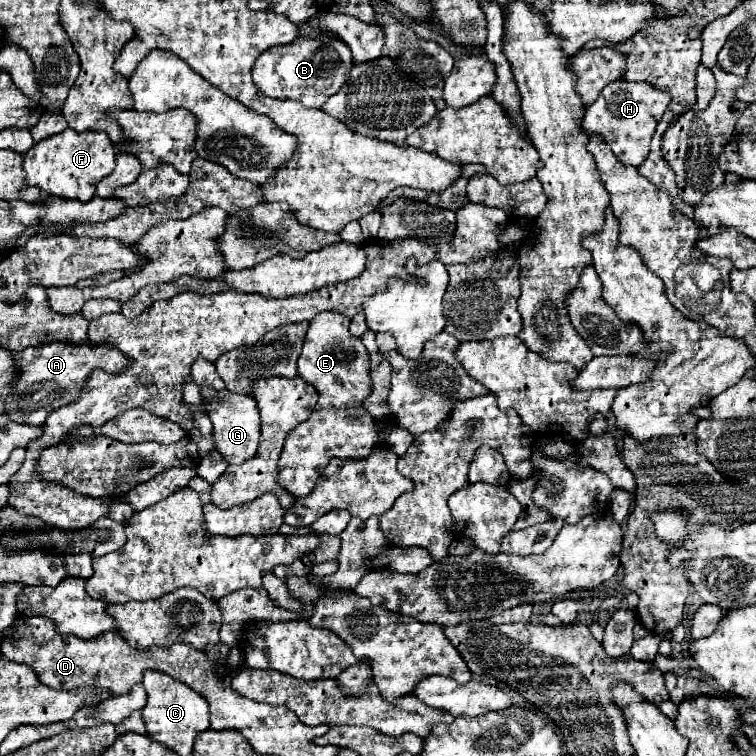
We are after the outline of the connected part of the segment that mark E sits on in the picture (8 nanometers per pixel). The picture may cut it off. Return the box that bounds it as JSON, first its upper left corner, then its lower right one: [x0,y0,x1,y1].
[278,312,380,498]

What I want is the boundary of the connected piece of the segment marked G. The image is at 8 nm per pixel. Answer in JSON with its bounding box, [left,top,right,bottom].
[200,386,260,464]

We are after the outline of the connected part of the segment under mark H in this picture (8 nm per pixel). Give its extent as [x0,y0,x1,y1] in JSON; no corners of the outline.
[582,80,670,166]

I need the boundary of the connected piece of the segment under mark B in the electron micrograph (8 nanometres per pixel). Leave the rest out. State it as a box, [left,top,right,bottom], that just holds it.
[252,34,352,108]

